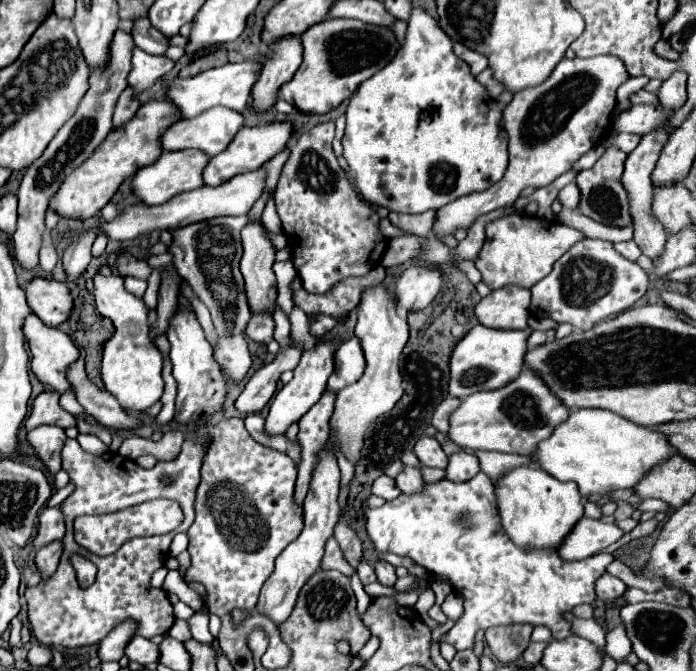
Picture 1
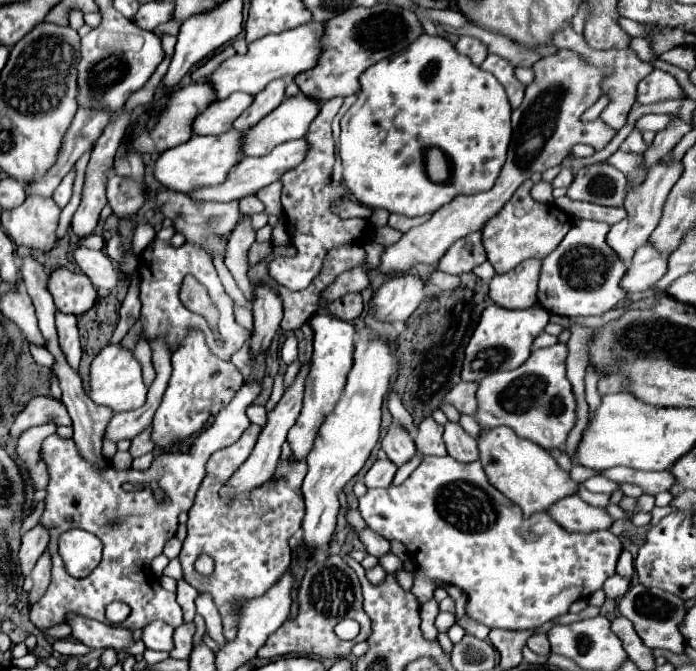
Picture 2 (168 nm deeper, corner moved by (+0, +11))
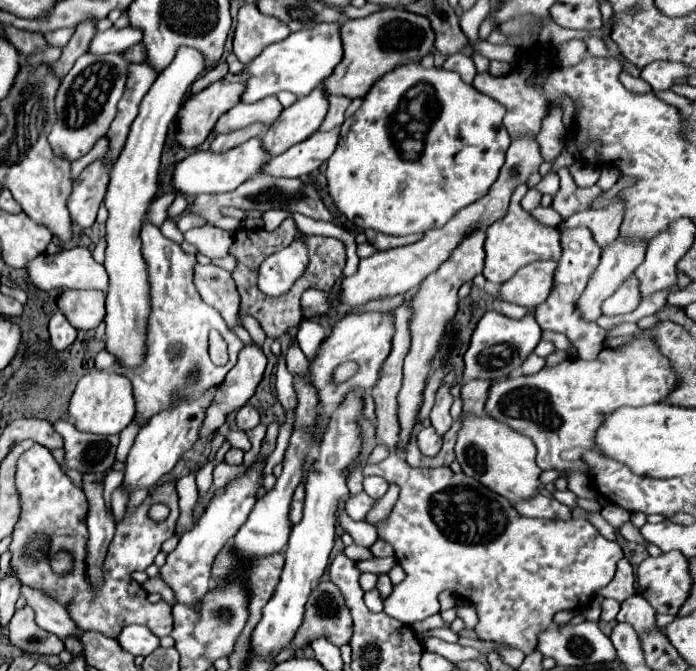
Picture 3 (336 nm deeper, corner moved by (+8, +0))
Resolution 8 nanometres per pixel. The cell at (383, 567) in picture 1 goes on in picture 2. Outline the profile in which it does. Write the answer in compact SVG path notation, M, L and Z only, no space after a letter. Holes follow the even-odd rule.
M365 527L365 529L359 531L357 535L359 535L361 543L365 545L367 553L371 553L371 555L375 555L375 557L381 557L381 555L385 555L385 553L389 551L389 541L387 541L385 537L377 535L371 527Z

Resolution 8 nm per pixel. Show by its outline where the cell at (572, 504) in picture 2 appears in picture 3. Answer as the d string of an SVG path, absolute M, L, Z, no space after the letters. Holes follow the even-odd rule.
M537 494L529 502L519 502L515 508L521 516L527 516L527 518L547 518L547 520L571 520L573 518L571 510L565 504L545 494Z

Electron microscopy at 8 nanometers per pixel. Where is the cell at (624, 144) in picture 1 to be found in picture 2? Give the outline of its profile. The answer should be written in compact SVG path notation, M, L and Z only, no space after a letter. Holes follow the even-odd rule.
M643 115L635 129L637 131L661 131L661 129L667 129L667 125L673 121L673 115Z

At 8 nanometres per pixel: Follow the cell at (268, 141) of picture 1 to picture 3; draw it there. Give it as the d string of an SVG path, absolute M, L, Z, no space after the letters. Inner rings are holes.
M321 88L299 98L293 106L285 108L279 118L261 136L263 150L269 156L279 156L297 142L307 140L317 132L327 114L327 98Z

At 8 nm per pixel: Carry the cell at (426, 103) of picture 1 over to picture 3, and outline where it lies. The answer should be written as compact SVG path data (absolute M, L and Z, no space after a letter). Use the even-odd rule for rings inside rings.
M419 62L401 64L401 66L393 68L391 72L387 72L383 78L379 78L379 80L371 86L371 90L367 92L367 96L363 98L361 108L359 108L353 116L355 116L355 120L349 120L349 122L345 122L345 124L341 126L337 148L335 148L335 152L331 154L331 158L327 160L327 186L329 186L329 194L331 194L333 202L337 204L339 212L345 214L347 220L353 222L357 228L363 228L363 230L373 228L373 230L387 232L387 234L395 234L395 236L397 236L397 234L399 234L399 236L407 236L407 234L415 234L415 232L427 232L427 230L431 230L431 228L443 228L461 208L465 208L465 206L477 202L479 198L483 198L483 196L487 194L487 190L491 188L491 184L497 180L499 170L501 170L501 166L503 166L503 162L505 162L505 152L507 152L509 142L511 142L509 132L507 132L507 128L503 126L505 108L503 108L499 102L495 102L495 100L491 100L489 96L481 94L481 92L475 90L471 84L463 82L463 80L459 78L459 74L455 74L455 72L449 72L449 70L443 70L443 68L435 68L435 66L433 66L433 68L425 68L425 66L421 66ZM419 82L425 82L425 84L429 84L429 86L433 88L433 96L435 96L433 100L435 100L435 104L433 104L433 102L425 102L425 100L421 102L419 98L405 102L407 90L413 88L415 84L419 84ZM407 138L417 140L417 142L423 144L423 150L421 150L421 154L419 154L417 160L407 160L407 158L405 158L403 142L405 142Z

